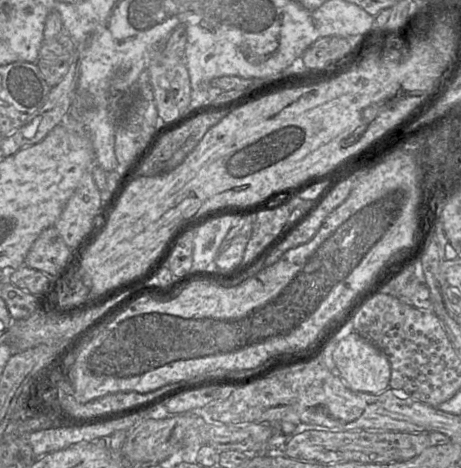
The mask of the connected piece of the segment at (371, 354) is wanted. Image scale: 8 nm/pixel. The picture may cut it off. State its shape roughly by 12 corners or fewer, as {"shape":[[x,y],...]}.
{"shape":[[356,332],[333,361],[353,391],[389,388],[389,360]]}

